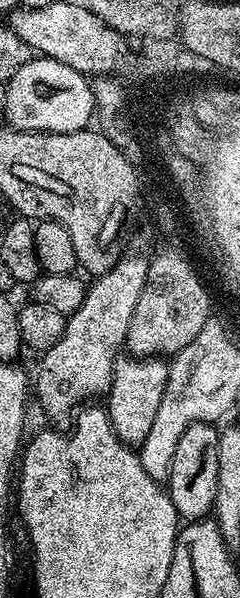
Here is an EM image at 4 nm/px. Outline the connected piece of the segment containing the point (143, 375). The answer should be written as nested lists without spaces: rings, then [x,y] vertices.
[[[122,355],[114,362],[108,412],[114,433],[125,445],[141,447],[144,439],[148,439],[148,431],[160,407],[160,399],[164,399],[164,387],[168,387],[169,374],[170,366],[161,357]]]

